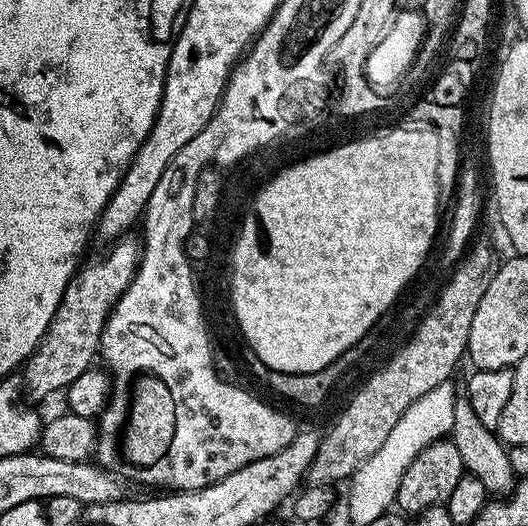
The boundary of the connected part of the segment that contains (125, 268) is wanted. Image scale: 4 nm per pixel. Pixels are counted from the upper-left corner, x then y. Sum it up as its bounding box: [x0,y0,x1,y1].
[21,238,141,401]

